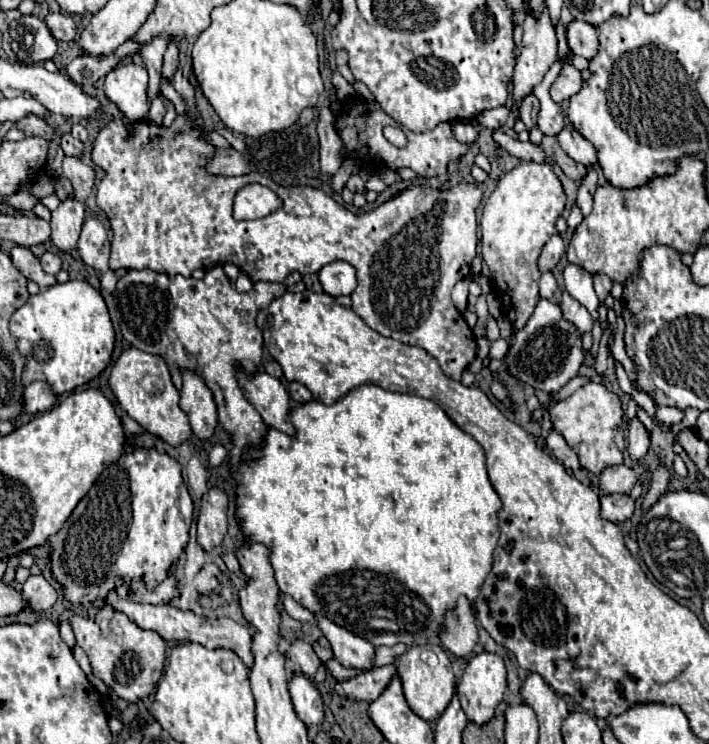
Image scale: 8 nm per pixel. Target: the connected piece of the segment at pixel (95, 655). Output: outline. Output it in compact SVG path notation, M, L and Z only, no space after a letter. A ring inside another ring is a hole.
M104 606L94 620L72 616L70 626L76 644L88 654L94 676L98 676L116 696L126 702L138 702L154 692L166 662L166 640L158 632L140 628L112 606Z

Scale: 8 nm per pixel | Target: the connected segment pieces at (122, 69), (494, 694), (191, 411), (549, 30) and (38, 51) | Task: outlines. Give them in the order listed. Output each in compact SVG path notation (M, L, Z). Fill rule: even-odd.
M120 64L106 74L104 94L114 102L128 120L142 120L148 116L148 72L144 66Z
M490 652L474 654L468 660L468 664L464 668L464 674L460 676L458 686L456 686L456 694L460 696L462 708L464 708L464 712L468 716L468 720L474 722L474 724L486 724L494 716L496 706L504 698L504 690L506 690L506 666L504 666L504 660L498 654L490 654Z
M180 370L180 374L184 382L180 408L186 412L192 432L198 438L210 438L218 422L216 402L212 398L212 392L196 372Z
M542 12L542 20L526 14L524 20L524 38L520 48L520 58L514 68L514 90L512 90L512 108L520 108L522 100L532 94L548 72L550 64L558 58L558 38L550 24L548 12Z
M30 14L8 24L8 30L2 34L2 48L8 54L8 60L18 60L18 64L38 64L56 54L56 40L44 20Z

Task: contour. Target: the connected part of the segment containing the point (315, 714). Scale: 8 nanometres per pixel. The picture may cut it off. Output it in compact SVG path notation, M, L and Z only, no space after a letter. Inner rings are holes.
M292 676L288 688L298 718L306 726L320 726L324 720L324 700L314 682L306 676Z

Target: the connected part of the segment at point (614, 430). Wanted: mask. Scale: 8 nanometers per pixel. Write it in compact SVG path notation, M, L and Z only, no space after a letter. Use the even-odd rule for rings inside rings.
M594 382L584 384L574 394L556 402L550 408L552 428L560 436L564 436L564 440L574 452L578 450L576 454L580 458L580 466L590 474L600 474L610 466L622 464L626 450L626 442L622 434L622 426L624 426L622 416L624 412L620 406L620 398L614 392L610 392L604 384L594 384Z

